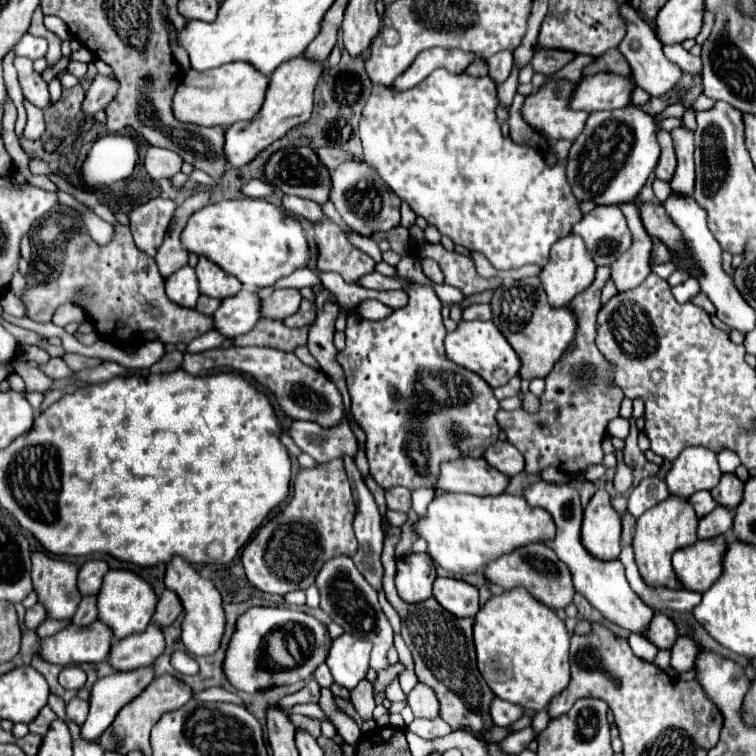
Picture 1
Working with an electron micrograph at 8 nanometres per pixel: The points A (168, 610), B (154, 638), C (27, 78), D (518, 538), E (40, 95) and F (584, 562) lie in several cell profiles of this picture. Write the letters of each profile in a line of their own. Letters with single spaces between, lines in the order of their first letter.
A
B
C E
D
F

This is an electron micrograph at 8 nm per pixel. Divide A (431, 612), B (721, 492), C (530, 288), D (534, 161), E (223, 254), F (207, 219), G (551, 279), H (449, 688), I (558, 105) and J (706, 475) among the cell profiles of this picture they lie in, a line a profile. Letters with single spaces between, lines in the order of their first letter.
A H
B
C
D
E F
G
I
J

